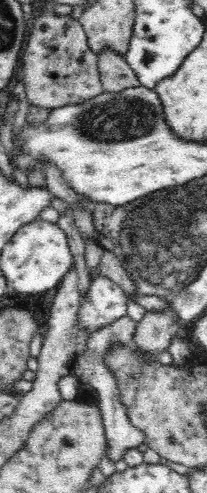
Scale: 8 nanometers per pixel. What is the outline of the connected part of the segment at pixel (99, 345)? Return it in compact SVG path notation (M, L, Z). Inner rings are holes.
M123 316L111 324L105 324L103 328L99 328L97 332L93 332L88 336L86 351L80 356L80 359L76 363L77 368L75 375L82 383L89 383L99 393L100 410L102 413L102 420L106 431L106 454L111 463L117 464L124 458L125 452L129 448L138 447L141 443L144 443L145 435L140 431L137 431L131 421L129 421L129 415L127 415L127 409L121 405L119 400L118 386L116 383L116 376L110 372L110 368L104 364L104 356L107 351L112 347L113 343L121 343L121 345L132 345L133 334L135 334L135 328L137 328L137 321Z

